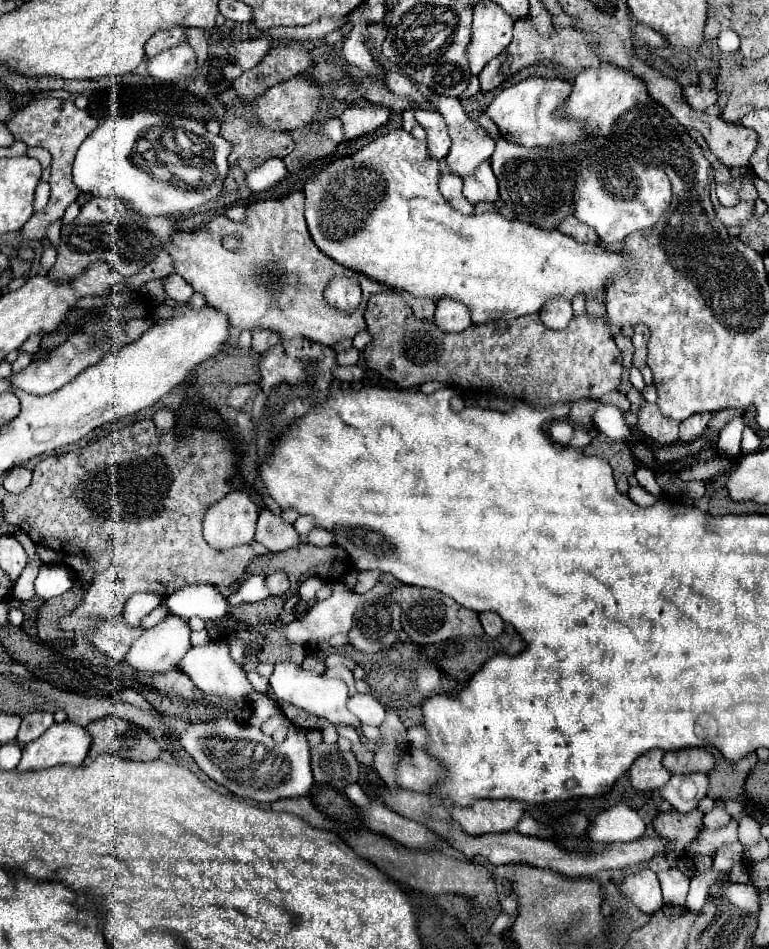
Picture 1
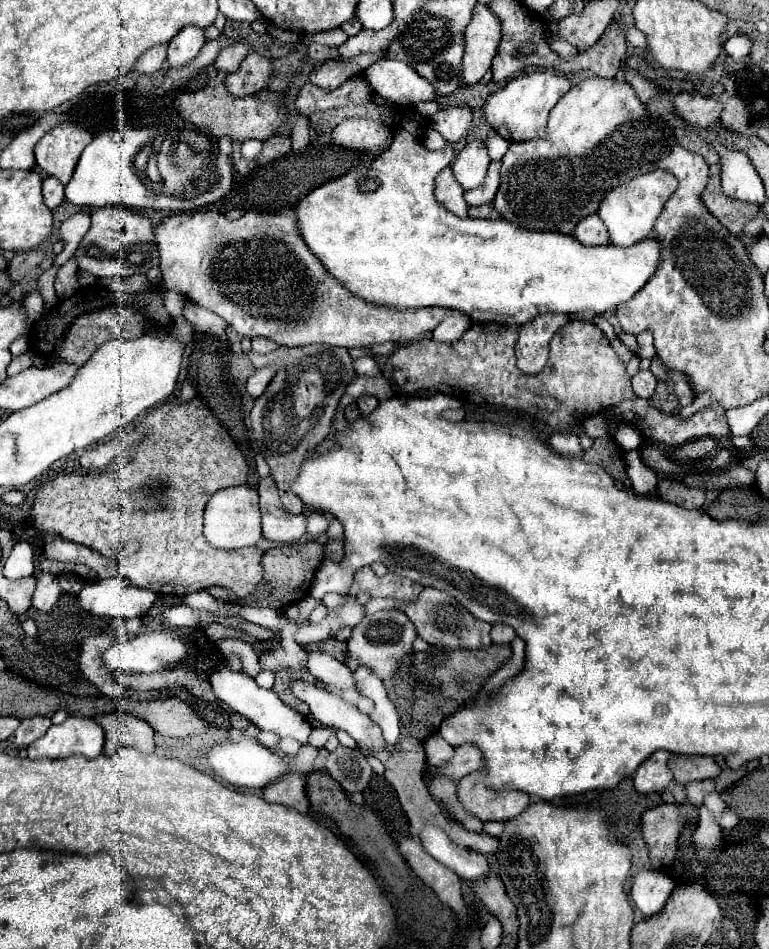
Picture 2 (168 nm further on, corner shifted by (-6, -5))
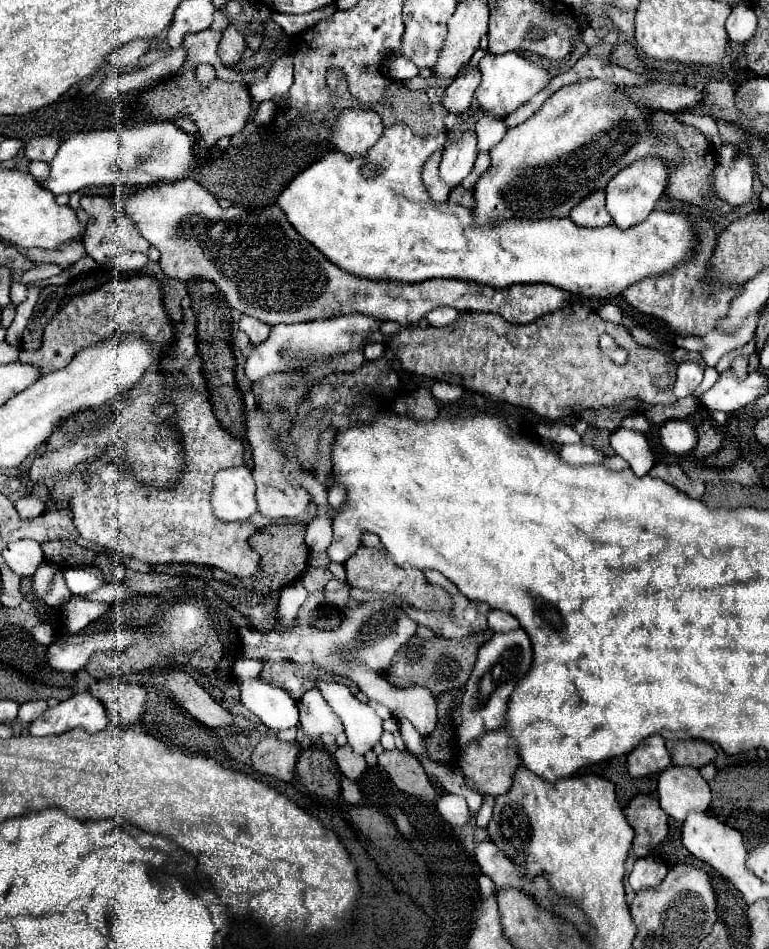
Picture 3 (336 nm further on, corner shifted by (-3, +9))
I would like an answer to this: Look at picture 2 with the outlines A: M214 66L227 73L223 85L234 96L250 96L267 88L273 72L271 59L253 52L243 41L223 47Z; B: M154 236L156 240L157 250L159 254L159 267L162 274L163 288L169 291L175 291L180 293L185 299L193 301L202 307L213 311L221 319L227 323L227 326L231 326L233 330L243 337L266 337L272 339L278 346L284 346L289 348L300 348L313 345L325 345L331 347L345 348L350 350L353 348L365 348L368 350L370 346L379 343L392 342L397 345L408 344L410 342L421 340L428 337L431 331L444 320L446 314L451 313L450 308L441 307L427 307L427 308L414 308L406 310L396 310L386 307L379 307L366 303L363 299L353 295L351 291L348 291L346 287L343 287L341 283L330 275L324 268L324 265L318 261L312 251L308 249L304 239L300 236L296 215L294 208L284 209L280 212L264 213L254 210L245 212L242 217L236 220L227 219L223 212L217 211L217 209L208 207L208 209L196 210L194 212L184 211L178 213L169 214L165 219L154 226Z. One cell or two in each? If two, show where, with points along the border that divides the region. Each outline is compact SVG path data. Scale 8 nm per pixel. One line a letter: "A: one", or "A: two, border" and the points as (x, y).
A: two, border (252, 52), (235, 70), (227, 74)
B: one

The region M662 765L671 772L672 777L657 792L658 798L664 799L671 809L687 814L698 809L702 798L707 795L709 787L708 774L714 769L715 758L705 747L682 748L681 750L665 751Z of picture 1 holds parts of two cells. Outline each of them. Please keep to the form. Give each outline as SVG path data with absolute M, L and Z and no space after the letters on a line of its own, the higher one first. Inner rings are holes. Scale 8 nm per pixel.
M705 747L682 748L665 751L662 765L672 775L683 775L701 772L708 775L714 769L715 758Z
M701 772L672 775L666 785L659 789L657 796L664 799L671 809L687 814L698 809L702 798L707 795L708 787L708 775Z

